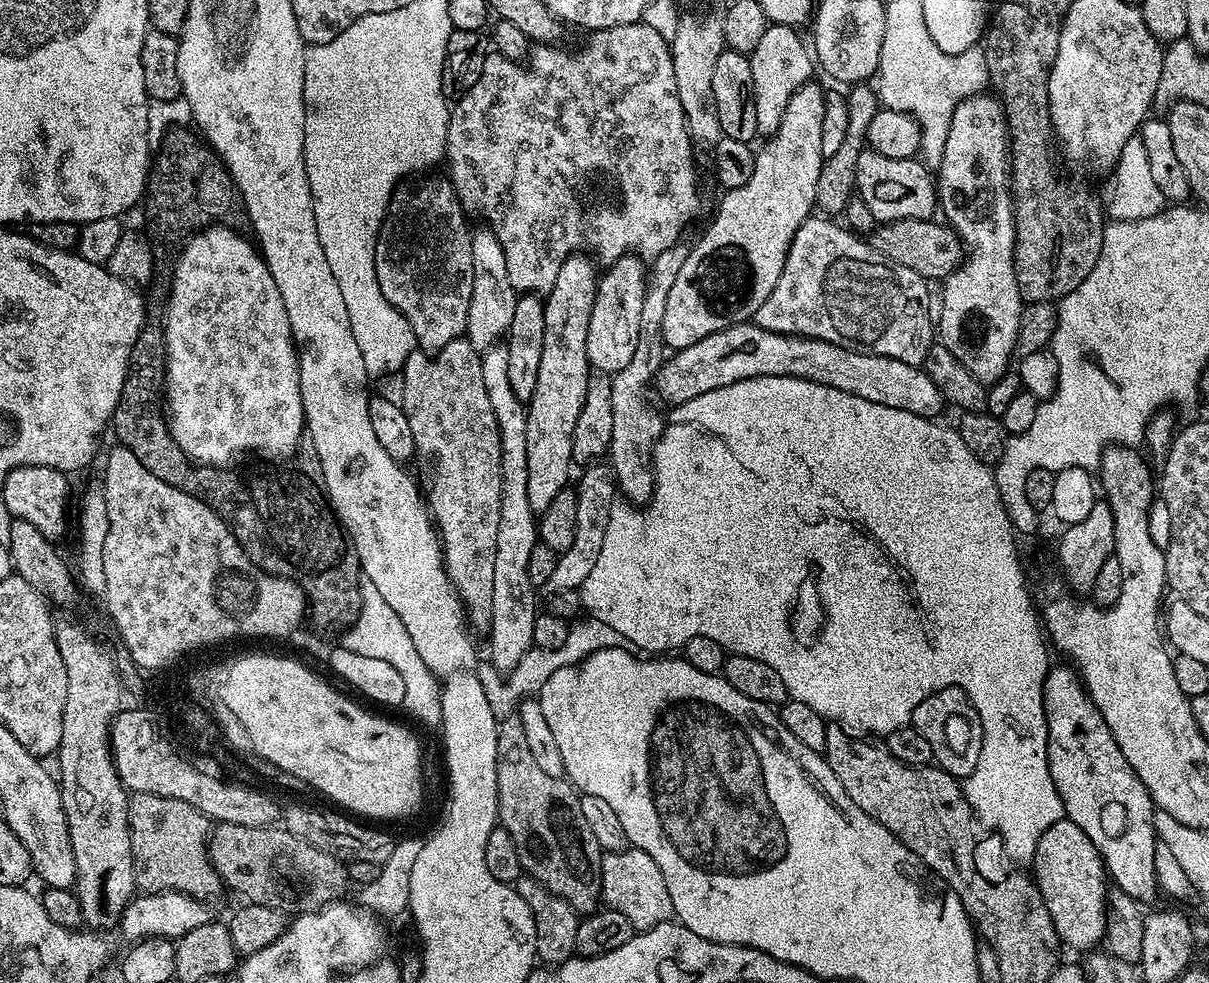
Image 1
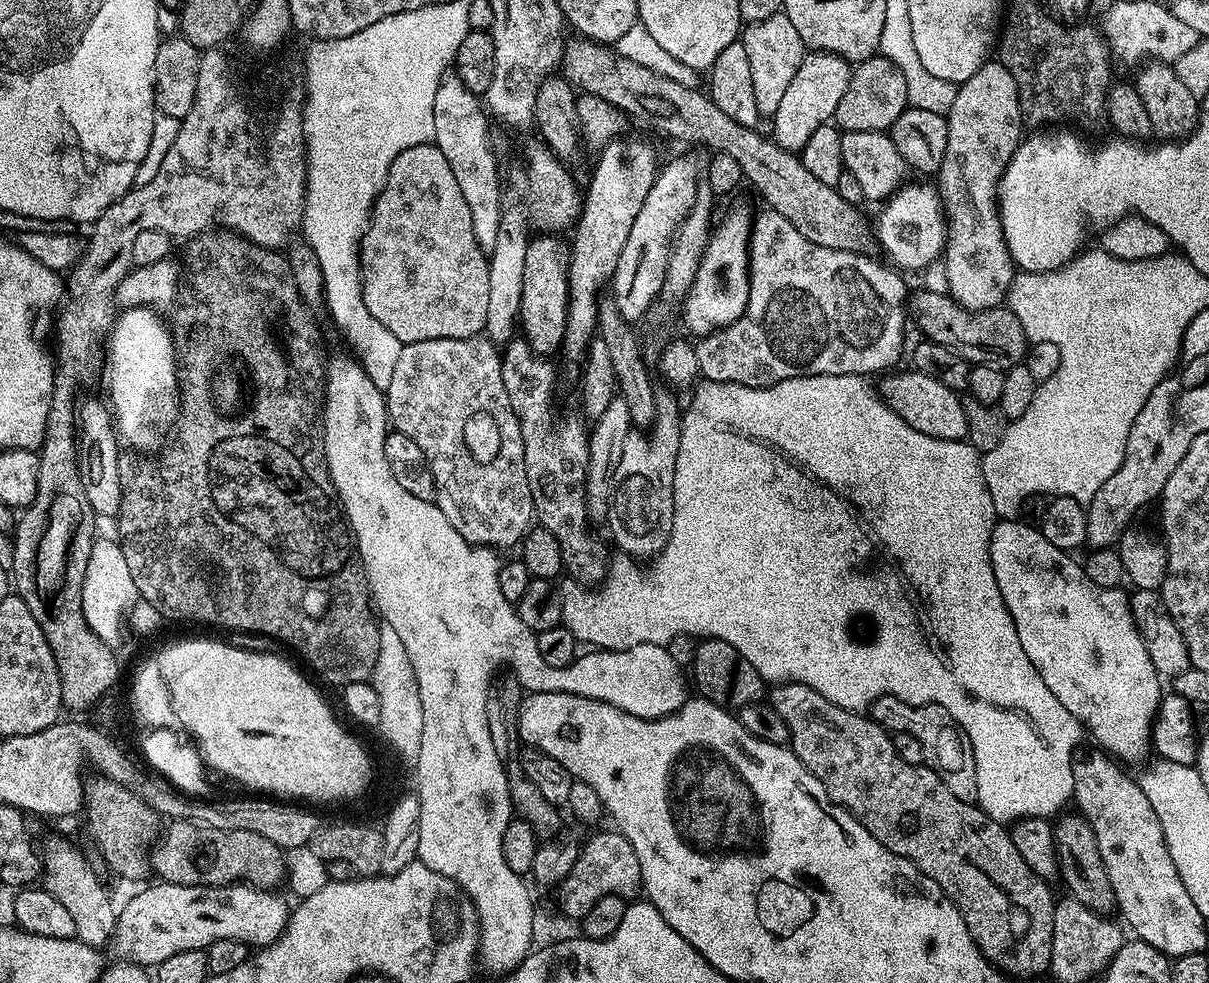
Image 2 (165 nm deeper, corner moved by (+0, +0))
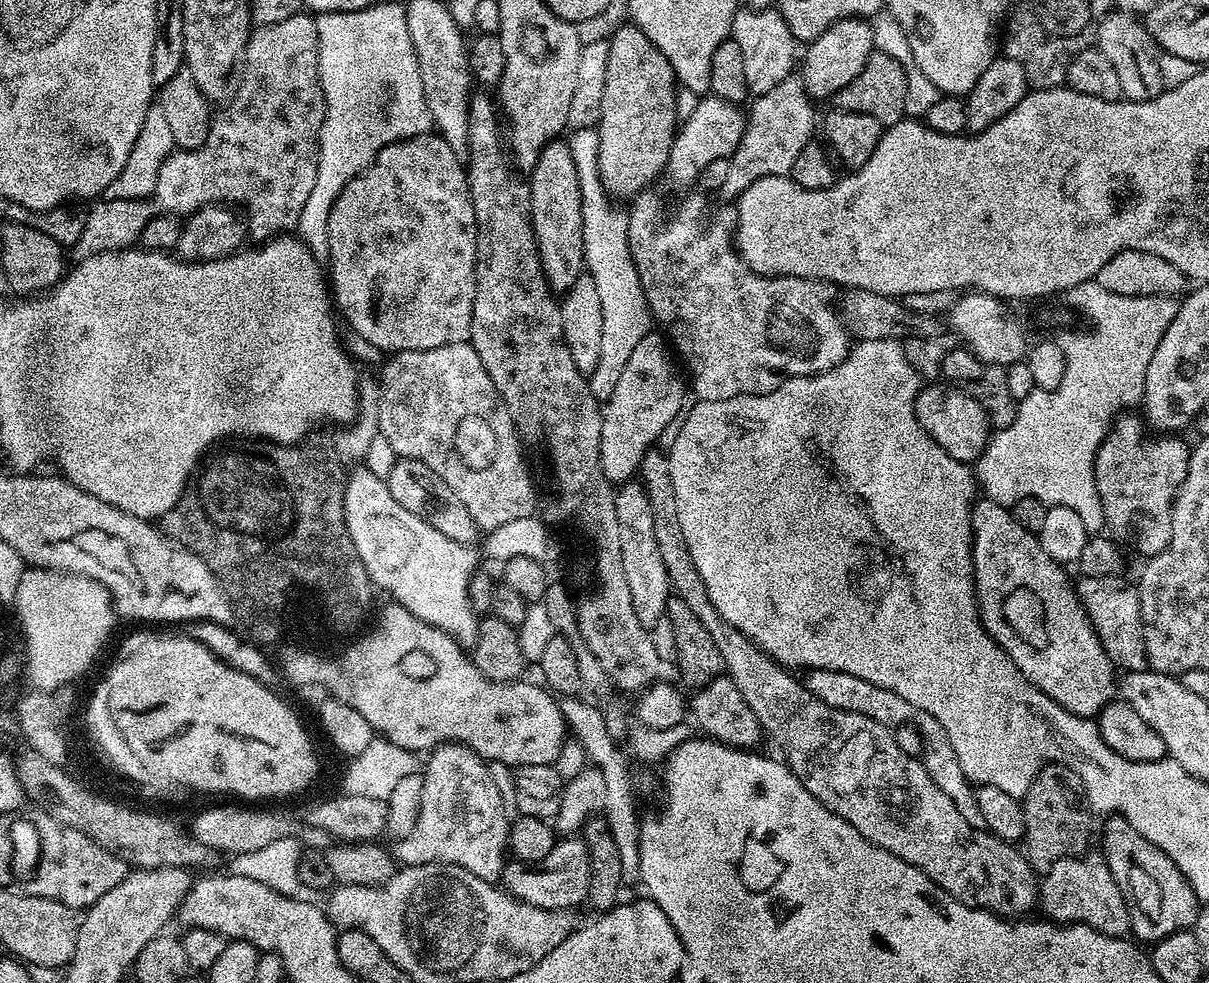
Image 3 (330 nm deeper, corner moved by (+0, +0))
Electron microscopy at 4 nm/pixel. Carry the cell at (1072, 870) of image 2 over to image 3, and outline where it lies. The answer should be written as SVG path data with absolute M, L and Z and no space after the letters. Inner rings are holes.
M1048 764L1036 776L1030 790L1022 797L1022 803L1026 818L1022 851L1033 872L1043 873L1058 860L1083 856L1089 851L1088 839L1092 836L1094 816L1084 798L1082 782L1074 770L1061 764Z

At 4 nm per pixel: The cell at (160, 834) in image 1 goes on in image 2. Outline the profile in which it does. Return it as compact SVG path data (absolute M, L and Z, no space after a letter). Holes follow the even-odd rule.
M89 775L84 782L83 815L88 815L88 826L100 856L124 880L140 880L150 872L150 853L162 832L162 817L150 807L138 794L134 794L126 786L114 782L109 776Z

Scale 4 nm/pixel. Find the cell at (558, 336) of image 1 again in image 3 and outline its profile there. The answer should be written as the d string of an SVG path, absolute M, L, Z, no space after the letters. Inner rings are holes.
M625 22L610 37L606 62L605 86L602 90L601 116L598 125L600 149L596 152L596 168L600 171L603 191L617 201L635 198L649 187L656 175L668 167L670 150L678 131L676 115L677 78L666 55L631 22Z

